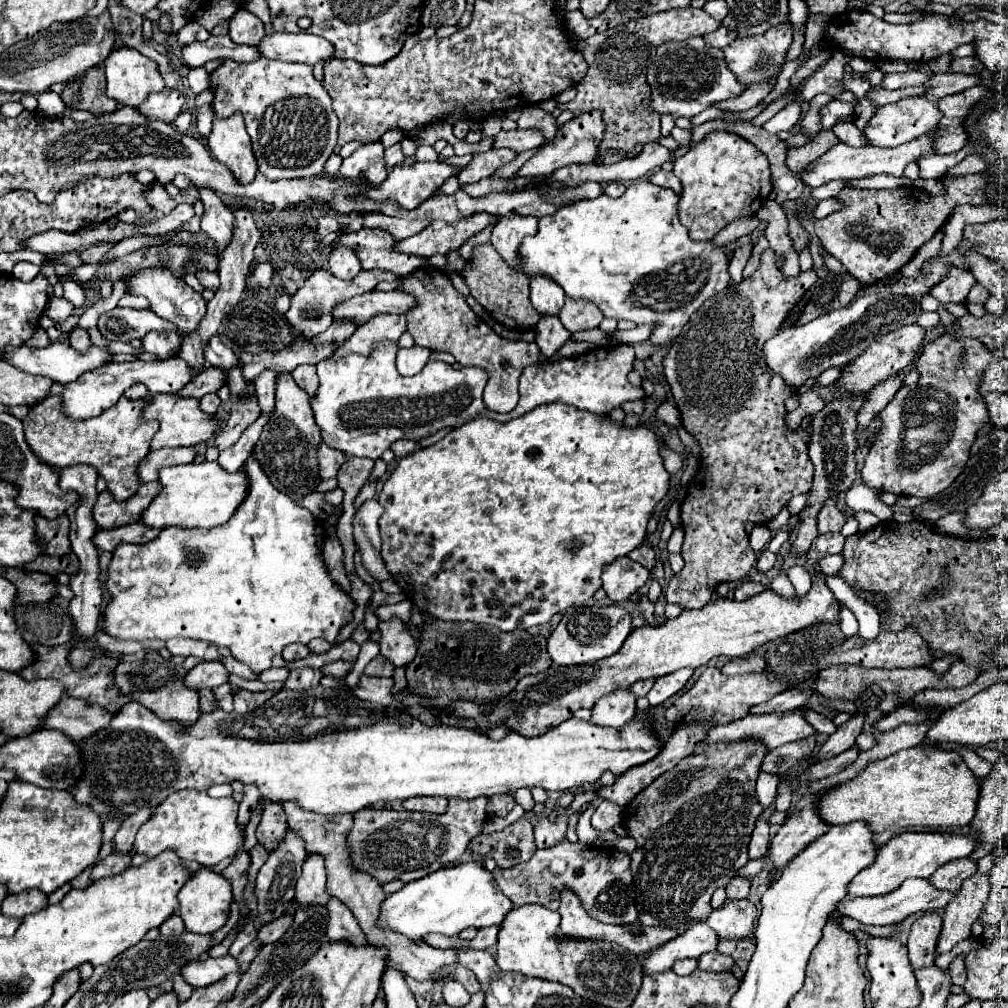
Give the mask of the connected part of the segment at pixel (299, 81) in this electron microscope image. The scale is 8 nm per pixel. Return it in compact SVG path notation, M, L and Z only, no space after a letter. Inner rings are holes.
M259 58L255 62L233 62L225 60L217 70L211 72L211 90L215 92L213 108L217 118L229 118L241 112L247 124L247 132L253 142L259 172L269 180L281 178L313 178L323 172L325 160L331 156L337 144L337 114L331 108L331 98L323 84L315 80L309 64L289 64L281 60Z

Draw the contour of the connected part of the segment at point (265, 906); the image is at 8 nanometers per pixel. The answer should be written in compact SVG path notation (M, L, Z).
M287 830L287 836L285 836L285 840L281 842L281 846L279 846L275 852L269 854L267 862L263 864L263 868L261 868L259 874L257 874L257 880L255 880L257 916L255 916L255 920L253 920L251 924L247 924L247 926L237 934L237 938L235 938L235 942L231 944L231 950L229 950L231 956L237 956L247 944L251 944L251 942L257 938L257 932L259 932L265 924L269 924L269 922L273 922L273 920L277 920L277 918L281 918L281 916L285 914L285 904L293 900L295 884L297 884L297 878L301 876L301 866L303 866L305 860L307 860L307 852L305 852L303 840L301 840L295 832Z

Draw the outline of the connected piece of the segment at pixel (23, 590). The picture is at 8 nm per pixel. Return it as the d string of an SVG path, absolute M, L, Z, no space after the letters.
M9 568L3 576L17 586L17 604L49 602L57 596L57 580L49 574L27 572L23 578L19 578L19 572Z

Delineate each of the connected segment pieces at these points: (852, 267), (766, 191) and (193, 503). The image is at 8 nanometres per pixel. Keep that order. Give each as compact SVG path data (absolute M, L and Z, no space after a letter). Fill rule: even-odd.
M967 174L955 178L941 178L945 194L931 196L919 188L893 188L893 190L859 190L843 188L837 198L841 208L823 220L815 222L815 234L819 236L823 248L835 256L849 274L857 276L861 284L875 284L891 274L897 274L917 252L917 248L927 242L953 214L957 206L963 204L989 204L987 194L989 174Z
M731 132L707 134L705 140L697 142L685 156L675 160L673 174L683 182L679 218L693 240L713 240L713 236L725 228L725 222L729 224L741 218L745 210L753 216L773 190L767 156L745 138Z
M201 462L201 464L181 464L161 468L159 482L163 490L143 512L141 522L149 528L167 528L167 526L183 526L183 528L213 528L225 524L245 500L249 492L249 480L243 470L225 472L219 462Z

